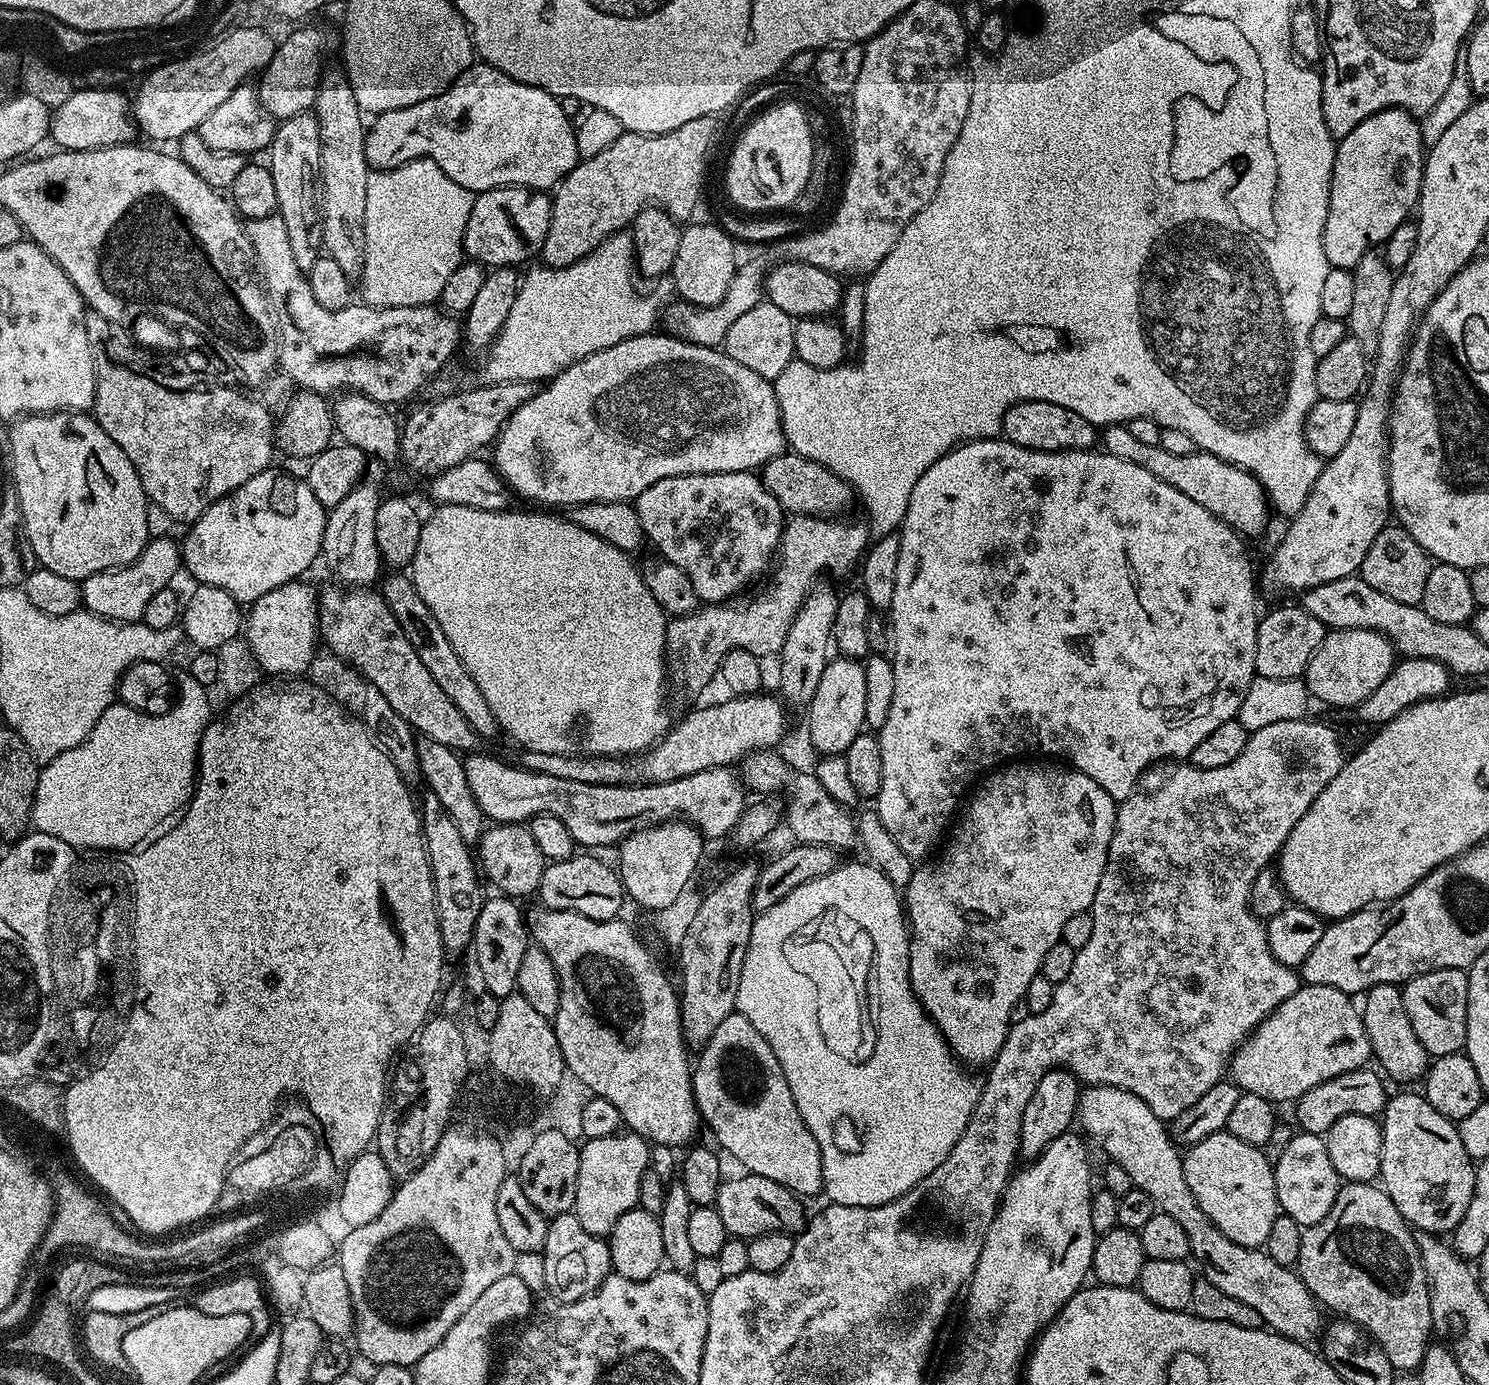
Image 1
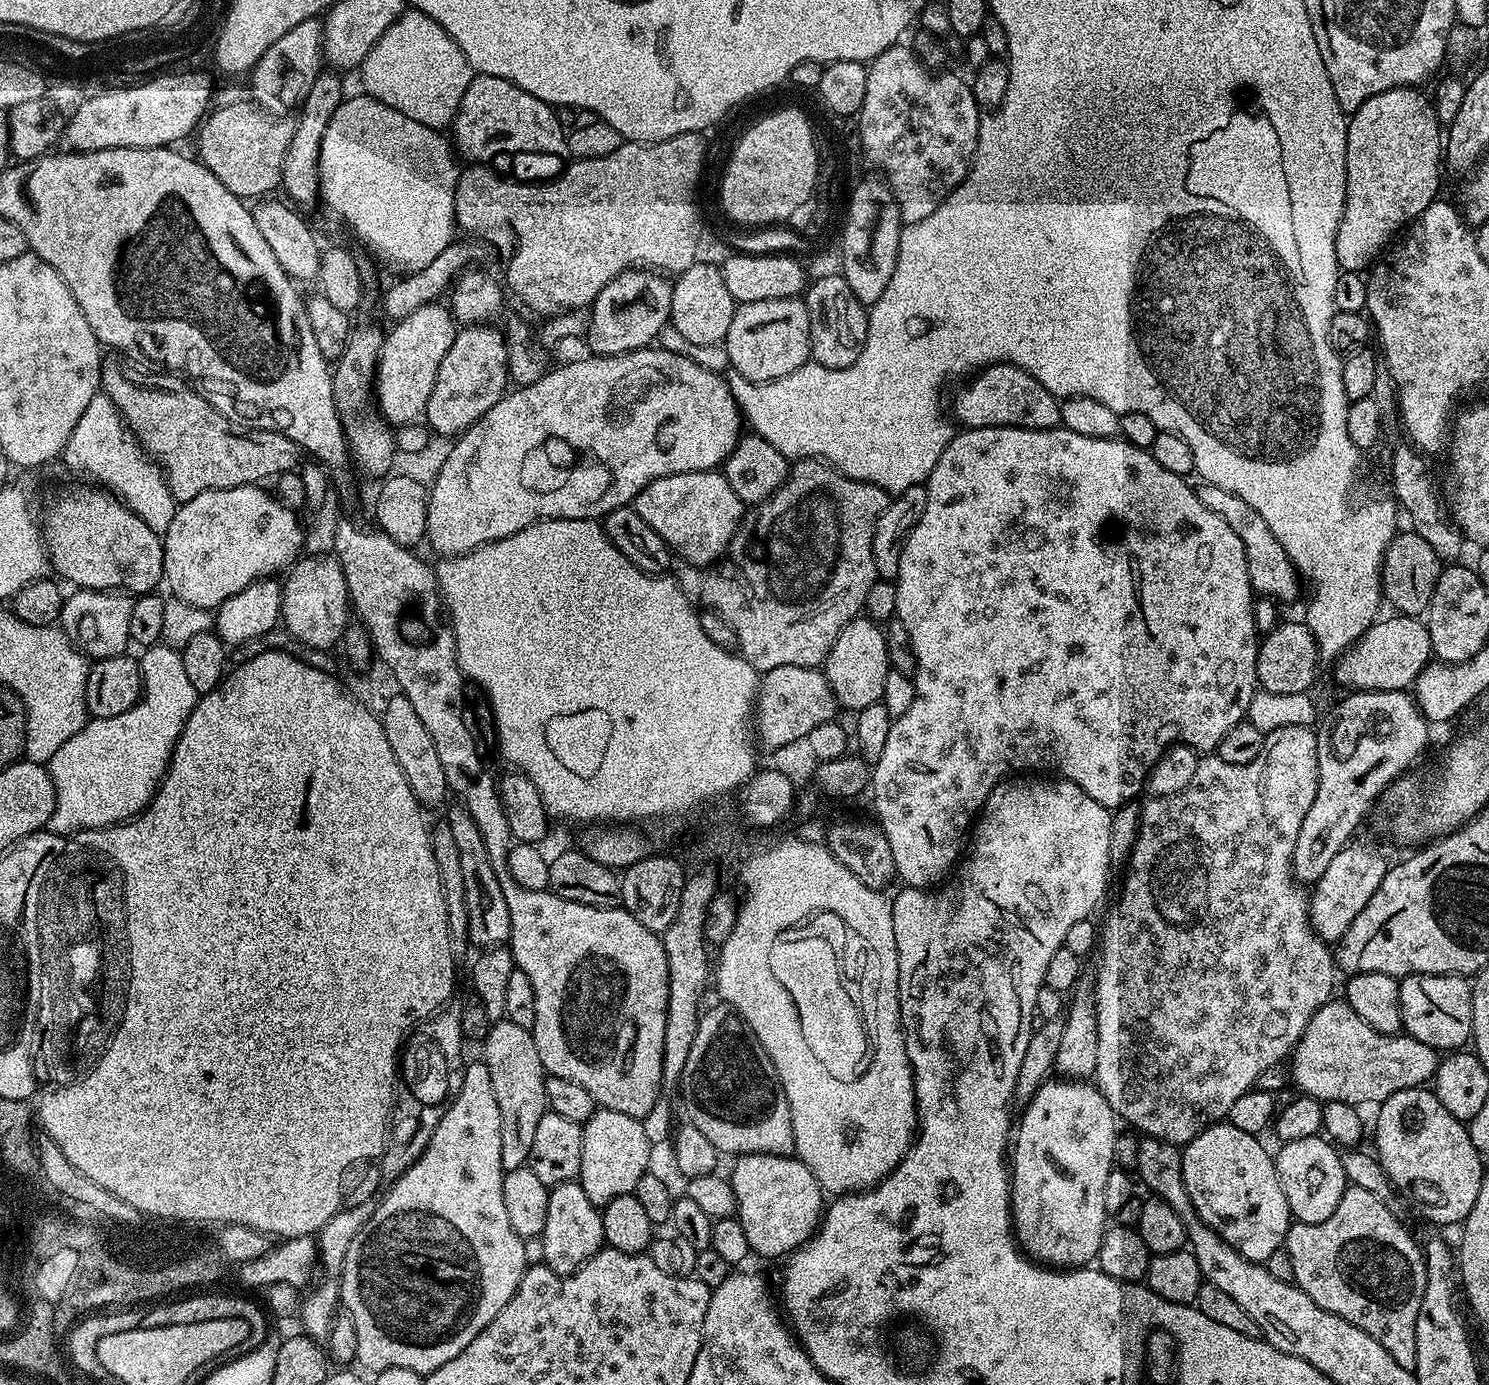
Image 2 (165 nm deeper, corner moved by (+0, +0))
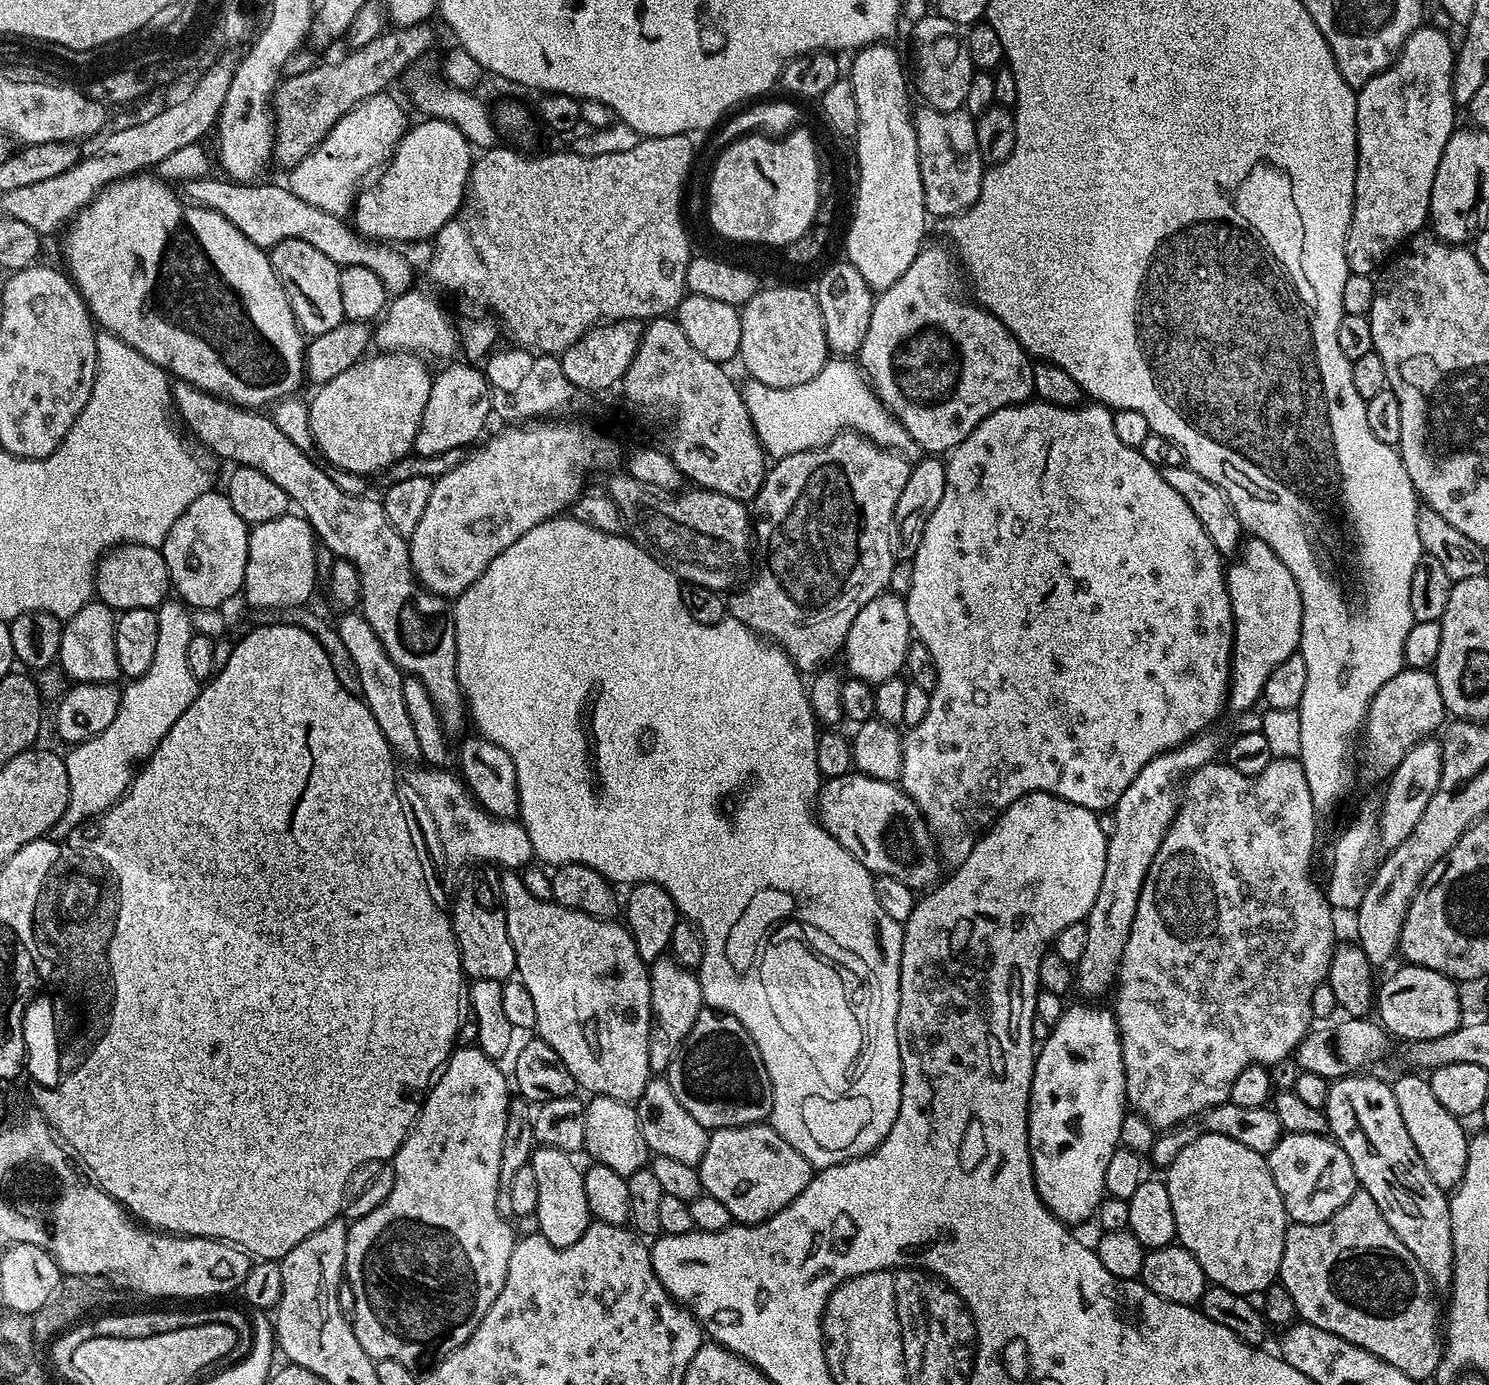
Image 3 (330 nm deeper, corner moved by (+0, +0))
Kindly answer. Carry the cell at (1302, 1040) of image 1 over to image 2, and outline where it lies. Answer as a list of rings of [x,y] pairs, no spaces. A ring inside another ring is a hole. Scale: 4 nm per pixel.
[[[1333,998],[1322,1005],[1310,1018],[1304,1032],[1300,1035],[1295,1048],[1290,1053],[1290,1080],[1300,1087],[1299,1091],[1321,1102],[1346,1102],[1363,1106],[1379,1105],[1381,1100],[1398,1094],[1398,1090],[1419,1088],[1427,1085],[1436,1075],[1436,1068],[1441,1062],[1437,1049],[1418,1042],[1413,1036],[1397,1034],[1387,1036],[1362,1022],[1358,1014],[1343,999]]]

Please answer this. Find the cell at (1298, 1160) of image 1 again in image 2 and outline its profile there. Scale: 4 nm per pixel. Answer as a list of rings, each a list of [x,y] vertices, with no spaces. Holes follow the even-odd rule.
[[[1320,1134],[1284,1144],[1281,1149],[1274,1159],[1289,1213],[1301,1224],[1326,1222],[1326,1218],[1334,1214],[1346,1187],[1340,1152]]]

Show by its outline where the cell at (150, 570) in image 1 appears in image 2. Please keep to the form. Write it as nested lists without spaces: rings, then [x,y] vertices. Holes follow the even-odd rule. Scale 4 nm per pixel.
[[[93,588],[73,591],[65,599],[59,627],[69,640],[93,661],[123,656],[130,648],[130,610],[133,597],[123,592],[95,592]]]

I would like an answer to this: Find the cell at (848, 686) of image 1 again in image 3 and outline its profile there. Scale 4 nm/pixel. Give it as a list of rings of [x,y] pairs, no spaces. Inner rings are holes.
[[[885,590],[858,610],[854,622],[850,622],[842,649],[849,677],[875,686],[904,672],[908,647],[914,639],[904,601],[905,597]]]

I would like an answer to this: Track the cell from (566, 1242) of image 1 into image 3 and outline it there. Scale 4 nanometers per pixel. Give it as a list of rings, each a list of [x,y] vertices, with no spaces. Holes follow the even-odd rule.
[[[533,1147],[530,1161],[538,1181],[538,1206],[536,1217],[540,1227],[539,1235],[559,1248],[574,1246],[582,1234],[586,1234],[592,1215],[586,1202],[586,1186],[581,1165],[576,1165],[571,1155],[553,1148]]]

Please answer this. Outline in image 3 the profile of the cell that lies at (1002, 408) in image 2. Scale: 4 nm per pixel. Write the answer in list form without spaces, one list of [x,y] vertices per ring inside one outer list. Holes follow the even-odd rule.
[[[929,243],[921,248],[918,258],[914,258],[914,262],[910,262],[906,274],[902,274],[902,278],[898,278],[898,282],[894,282],[894,286],[890,286],[885,292],[879,293],[873,299],[870,326],[866,326],[866,338],[862,338],[862,346],[858,353],[858,364],[864,375],[868,377],[868,383],[876,391],[876,396],[888,407],[892,417],[903,426],[906,434],[910,434],[910,438],[916,444],[917,449],[928,454],[944,454],[957,448],[983,420],[990,418],[990,414],[994,414],[1003,408],[1009,408],[1011,404],[1031,401],[1034,396],[1032,391],[1034,374],[1032,373],[1033,361],[1014,338],[1014,334],[1010,334],[1010,330],[1006,330],[1006,326],[1002,326],[1002,322],[998,318],[994,318],[994,314],[990,314],[985,308],[981,308],[975,299],[968,300],[968,292],[964,289],[965,277],[962,275],[962,268],[957,257],[947,247],[944,249],[940,244],[931,244]]]

